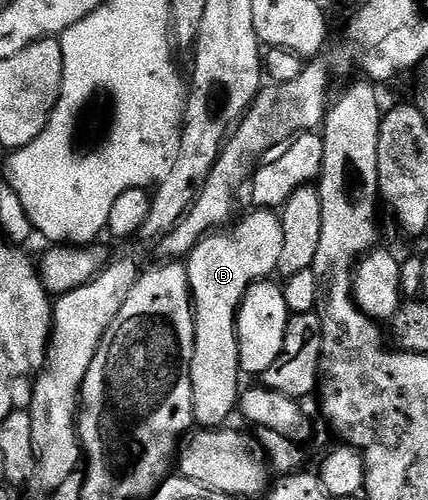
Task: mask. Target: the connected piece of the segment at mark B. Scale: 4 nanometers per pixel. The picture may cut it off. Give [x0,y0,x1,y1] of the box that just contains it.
[185,211,285,429]

